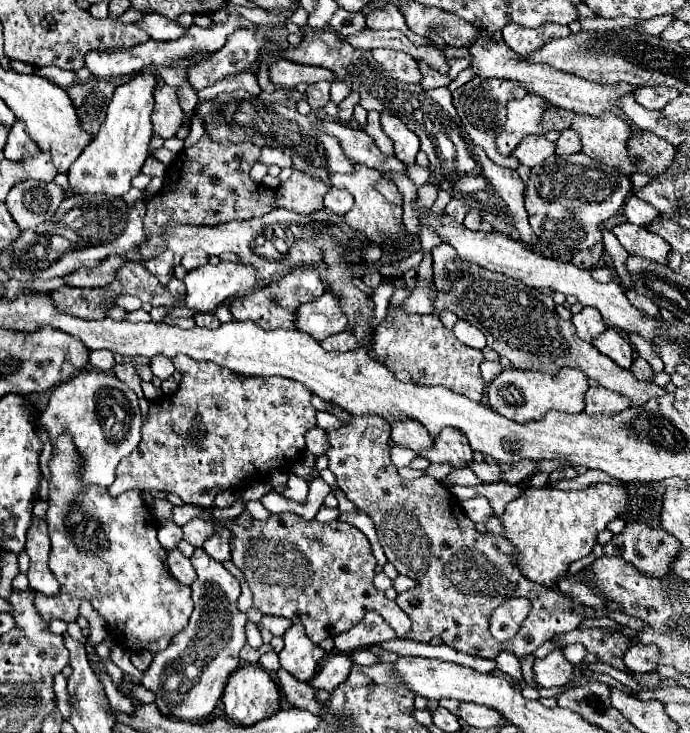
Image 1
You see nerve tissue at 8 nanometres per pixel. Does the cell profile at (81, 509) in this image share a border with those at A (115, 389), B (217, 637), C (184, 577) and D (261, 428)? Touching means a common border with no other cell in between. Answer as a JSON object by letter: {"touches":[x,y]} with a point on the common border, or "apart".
{"A":{"touches":[81,462]},"B":{"touches":[184,626]},"C":{"touches":[171,572]},"D":{"touches":[123,492]}}

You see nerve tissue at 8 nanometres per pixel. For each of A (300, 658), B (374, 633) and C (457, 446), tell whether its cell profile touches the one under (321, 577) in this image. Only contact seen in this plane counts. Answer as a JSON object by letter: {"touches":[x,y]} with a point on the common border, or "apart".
{"A":{"touches":[305,633]},"B":{"touches":[363,618]},"C":"apart"}

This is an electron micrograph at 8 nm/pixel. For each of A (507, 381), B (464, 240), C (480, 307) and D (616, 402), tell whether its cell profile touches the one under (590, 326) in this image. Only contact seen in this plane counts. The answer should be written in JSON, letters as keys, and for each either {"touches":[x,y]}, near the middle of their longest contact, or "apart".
{"A":"apart","B":{"touches":[599,312]},"C":{"touches":[578,334]},"D":"apart"}

